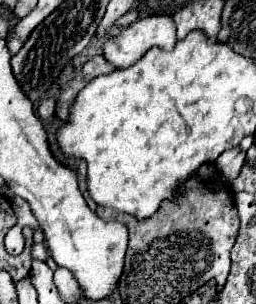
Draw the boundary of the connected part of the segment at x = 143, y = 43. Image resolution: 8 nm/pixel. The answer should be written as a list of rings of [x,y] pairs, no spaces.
[[[147,16],[127,26],[119,36],[109,38],[103,44],[103,56],[117,68],[125,68],[135,64],[151,46],[173,50],[177,42],[175,32],[177,28],[171,16]]]

